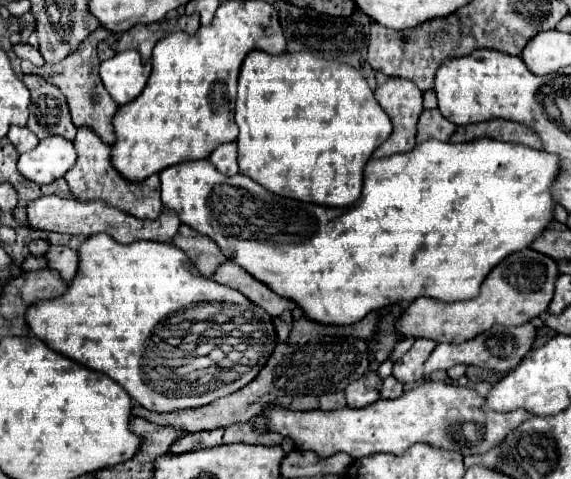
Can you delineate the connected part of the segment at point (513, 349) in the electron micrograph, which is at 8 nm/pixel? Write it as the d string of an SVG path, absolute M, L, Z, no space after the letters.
M523 323L517 327L505 327L505 325L495 325L489 331L477 335L475 339L463 341L463 343L439 343L433 353L429 355L429 359L425 361L425 371L423 371L423 379L429 379L429 375L433 371L439 369L449 369L457 363L463 365L475 365L475 367L485 367L485 369L497 369L497 371L511 371L513 367L517 367L521 363L521 359L527 355L527 351L531 349L535 339L535 327L531 323Z

